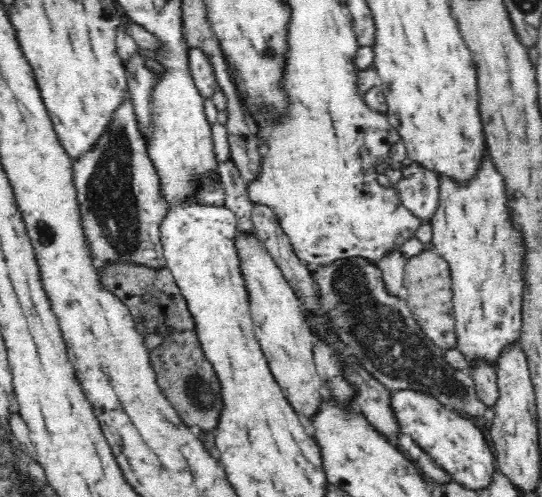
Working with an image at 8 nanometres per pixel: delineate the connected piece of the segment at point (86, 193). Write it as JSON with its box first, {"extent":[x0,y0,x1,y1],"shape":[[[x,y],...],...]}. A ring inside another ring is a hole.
{"extent":[74,103,170,270],"shape":[[[123,103],[110,126],[110,132],[103,137],[93,153],[87,153],[82,160],[74,162],[74,177],[78,185],[78,199],[82,203],[86,232],[90,237],[94,256],[101,264],[137,265],[155,270],[167,268],[162,243],[162,222],[170,213],[170,204],[162,191],[162,182],[154,161],[150,158],[133,115],[131,103]]]}

